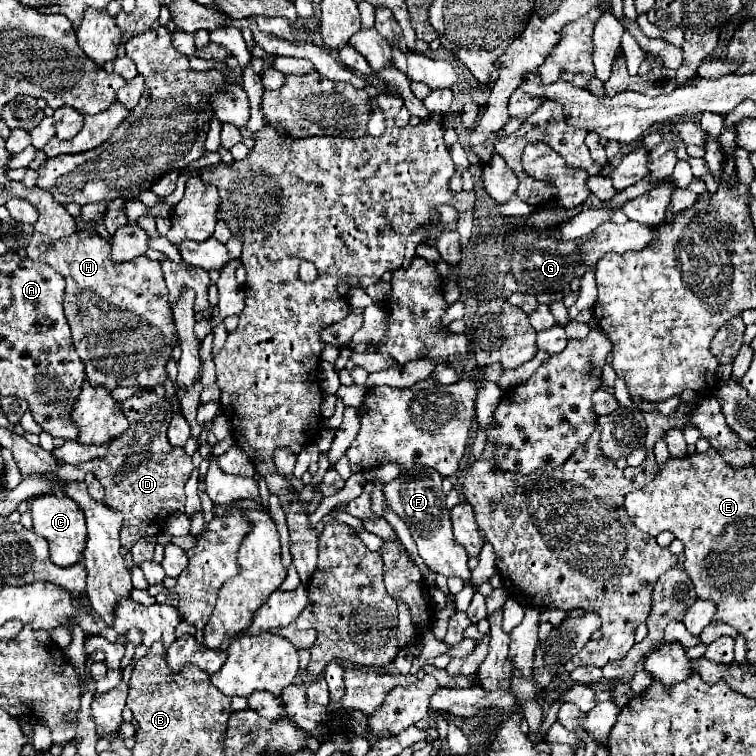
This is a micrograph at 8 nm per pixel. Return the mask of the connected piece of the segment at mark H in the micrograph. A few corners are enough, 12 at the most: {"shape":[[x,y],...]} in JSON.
{"shape":[[34,234],[90,384],[154,388],[176,342],[156,260]]}

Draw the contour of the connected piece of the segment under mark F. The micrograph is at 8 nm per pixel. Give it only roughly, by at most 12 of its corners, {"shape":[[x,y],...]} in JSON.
{"shape":[[414,464],[382,486],[432,572],[470,582],[442,476]]}

